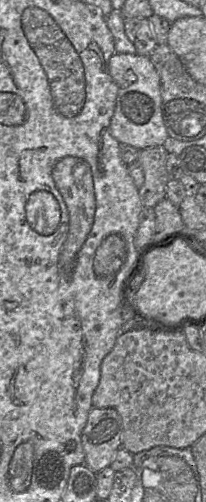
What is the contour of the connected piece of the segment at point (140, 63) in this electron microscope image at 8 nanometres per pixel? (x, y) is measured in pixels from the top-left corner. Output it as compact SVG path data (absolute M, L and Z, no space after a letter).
M117 53L109 59L109 73L118 85L114 114L110 123L111 135L120 143L138 150L163 146L169 137L162 116L160 76L150 56L138 53Z

